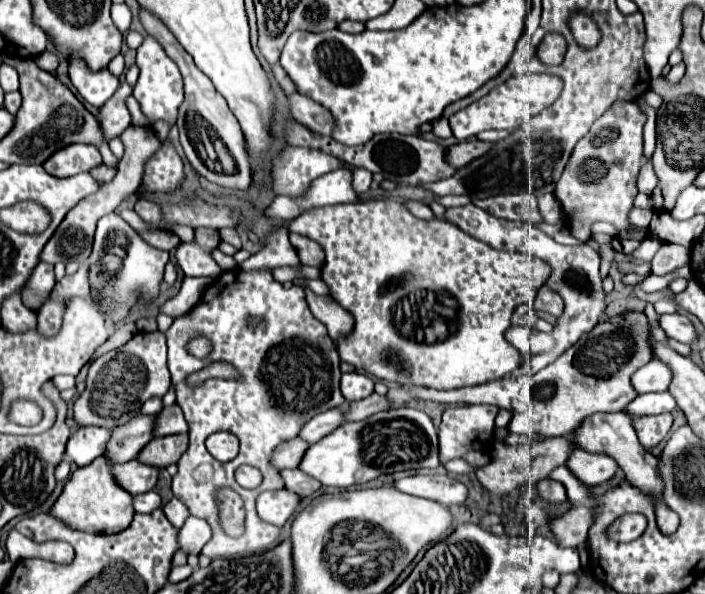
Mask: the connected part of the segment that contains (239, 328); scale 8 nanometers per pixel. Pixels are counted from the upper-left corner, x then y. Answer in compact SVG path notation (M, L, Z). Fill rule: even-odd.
M238 267L224 271L206 287L200 301L186 315L174 319L172 327L166 331L166 339L168 369L176 385L176 403L182 407L190 427L190 445L178 461L178 473L172 477L172 493L188 507L190 515L212 525L212 539L202 549L210 559L264 553L264 549L278 545L280 529L264 523L254 503L262 491L284 487L280 471L270 465L272 451L282 441L294 439L304 421L310 421L322 411L340 407L346 401L338 387L340 357L336 355L334 365L334 341L328 337L326 325L310 313L302 287L284 289L272 277L270 269L238 271ZM248 317L260 317L258 325L252 325ZM198 335L204 335L212 343L212 351L204 359L188 353L188 343ZM212 361L232 363L242 379L206 379L196 387L186 385L190 373L196 373ZM214 431L228 431L238 437L240 453L234 461L222 463L208 453L204 439ZM244 463L260 469L262 483L258 489L242 489L236 483L234 471ZM218 487L232 487L244 499L246 531L242 537L228 537L218 523L218 507L212 501Z

